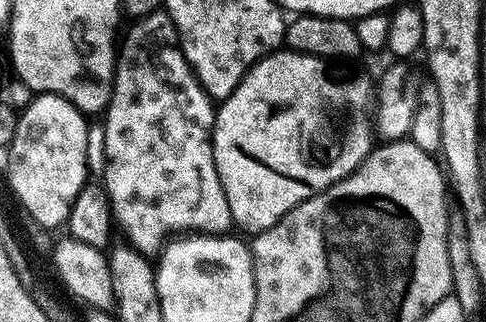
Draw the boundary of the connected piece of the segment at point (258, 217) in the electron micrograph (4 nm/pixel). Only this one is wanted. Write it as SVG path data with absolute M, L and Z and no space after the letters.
M279 49L271 55L265 55L259 63L254 64L240 81L240 85L236 85L233 93L227 99L221 100L214 116L212 132L214 164L216 165L216 173L220 177L220 185L224 185L224 197L228 197L228 209L234 218L235 228L243 227L244 230L250 231L249 233L272 229L272 225L276 225L276 221L280 221L280 217L284 217L284 213L296 209L296 205L300 205L300 201L308 201L308 197L336 185L336 181L348 177L348 173L355 171L374 150L376 128L372 118L372 100L375 98L376 91L372 86L372 79L370 83L368 76L361 75L358 71L349 71L346 67L349 66L339 65L320 55L305 55L299 51Z

